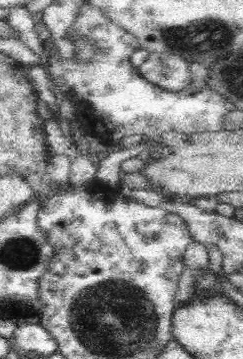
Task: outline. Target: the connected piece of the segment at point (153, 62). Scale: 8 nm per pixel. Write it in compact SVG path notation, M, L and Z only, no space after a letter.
M151 52L138 71L149 82L173 92L183 90L192 81L190 64L172 54Z

